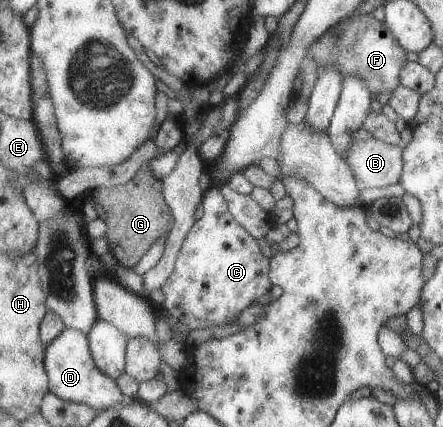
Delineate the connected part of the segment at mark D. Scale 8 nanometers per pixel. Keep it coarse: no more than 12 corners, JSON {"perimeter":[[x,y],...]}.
{"perimeter":[[87,336],[44,346],[48,391],[106,410],[130,403],[95,367]]}

